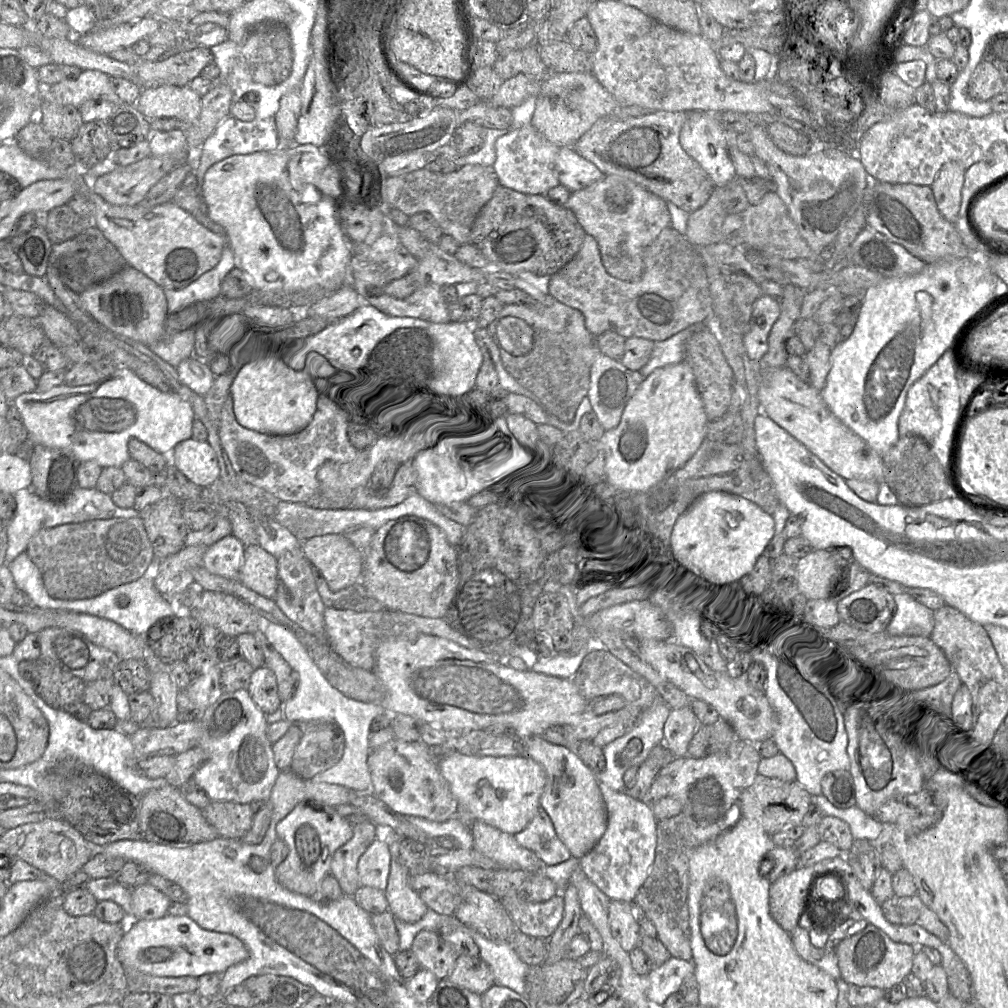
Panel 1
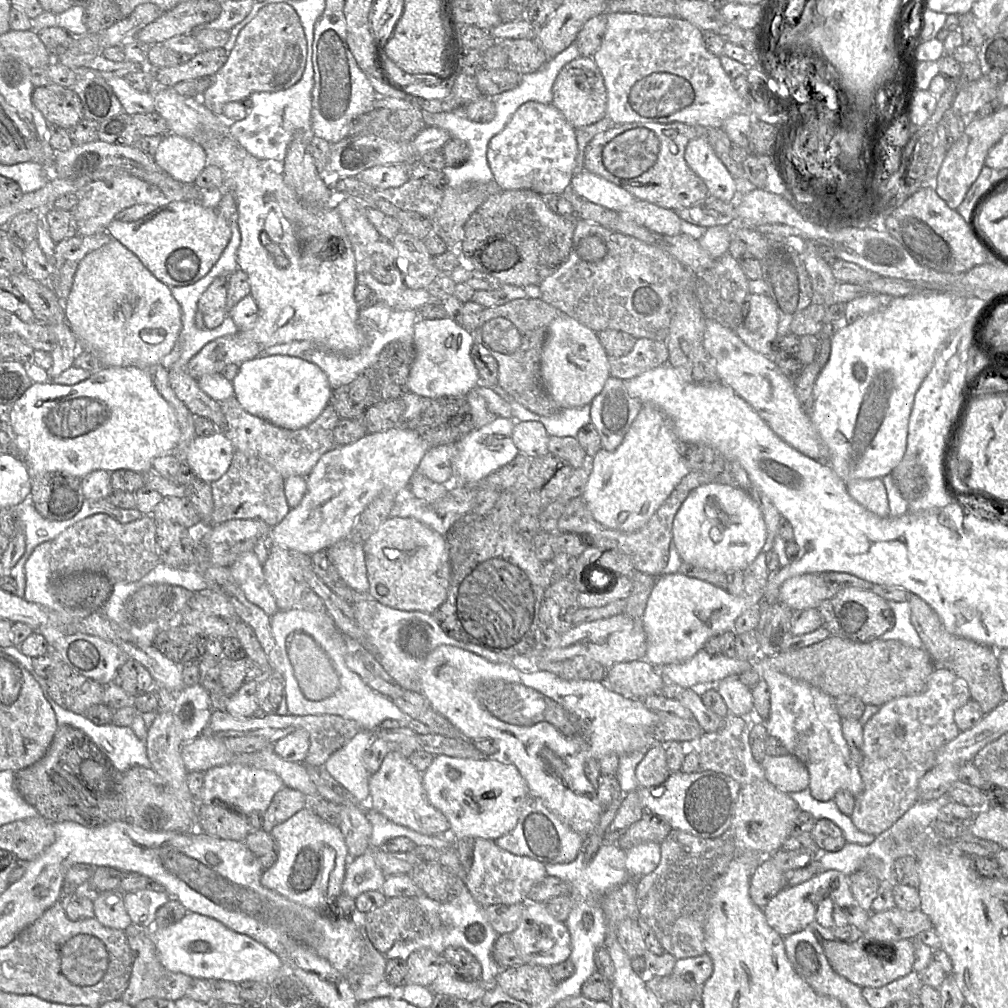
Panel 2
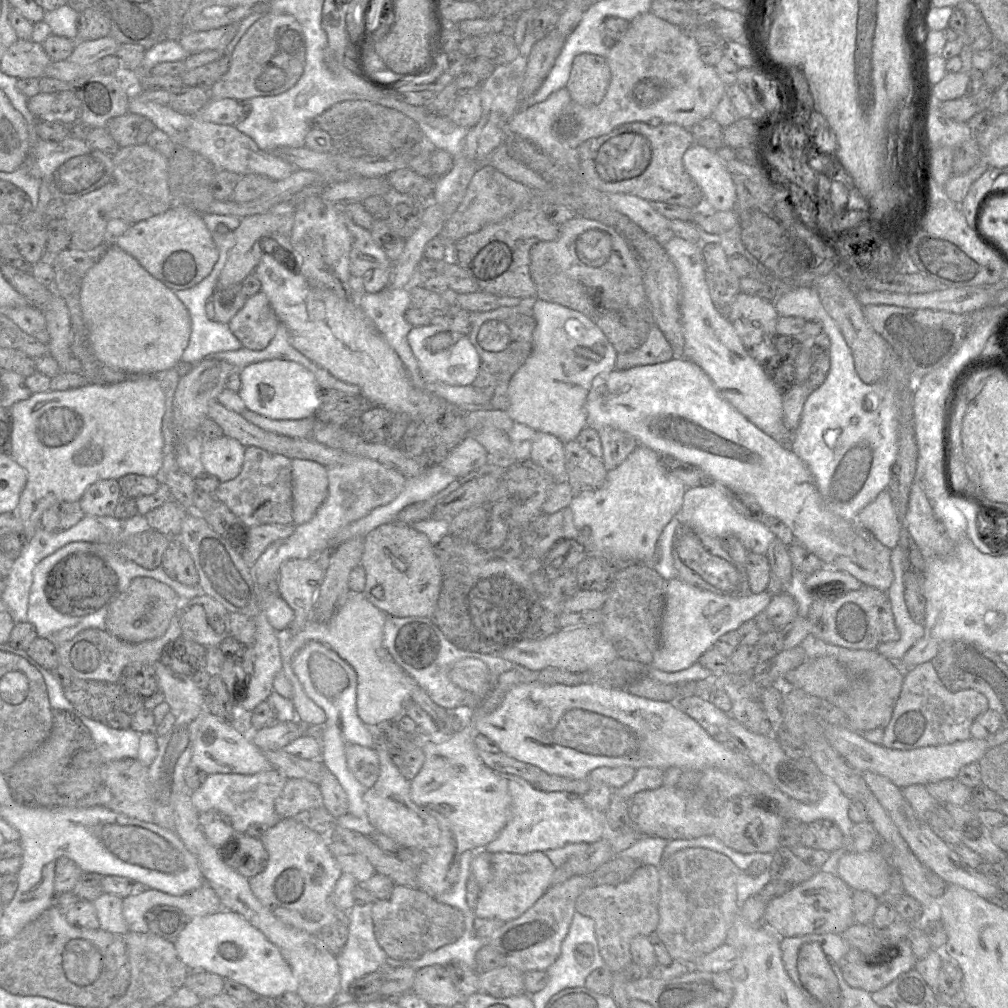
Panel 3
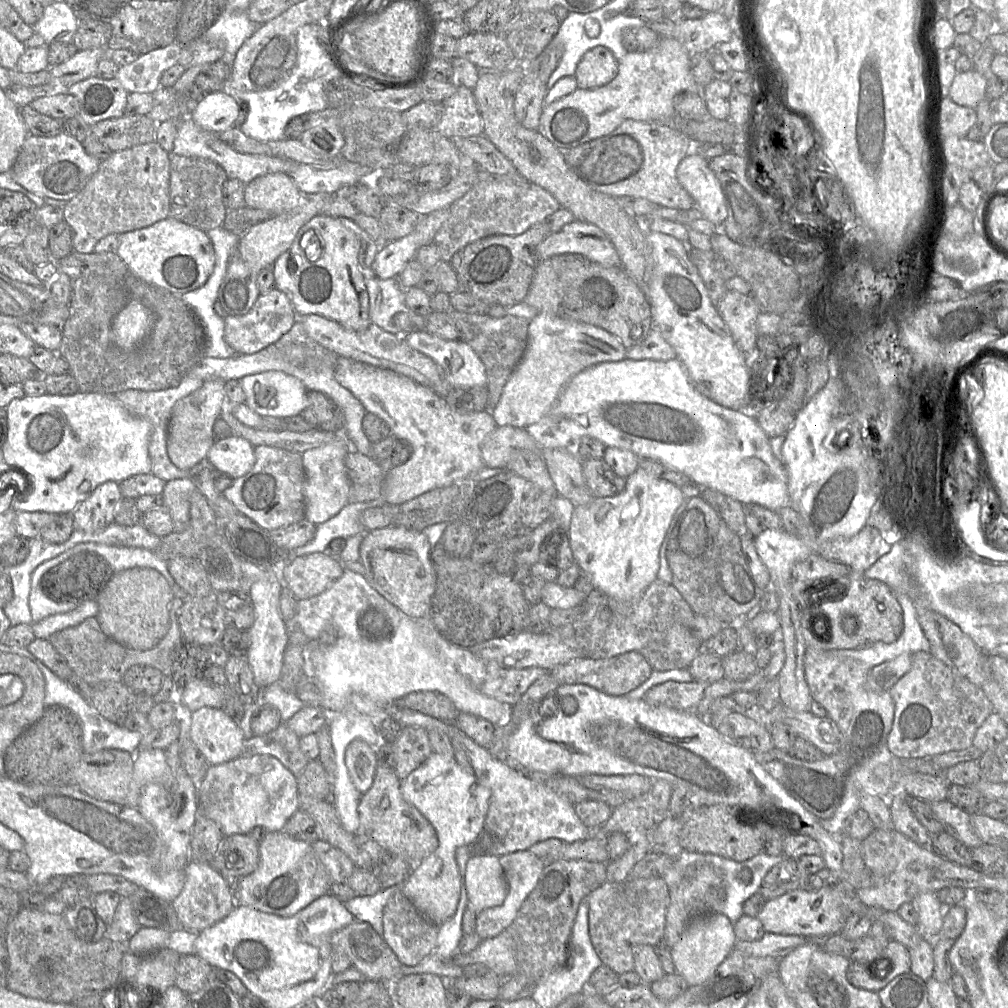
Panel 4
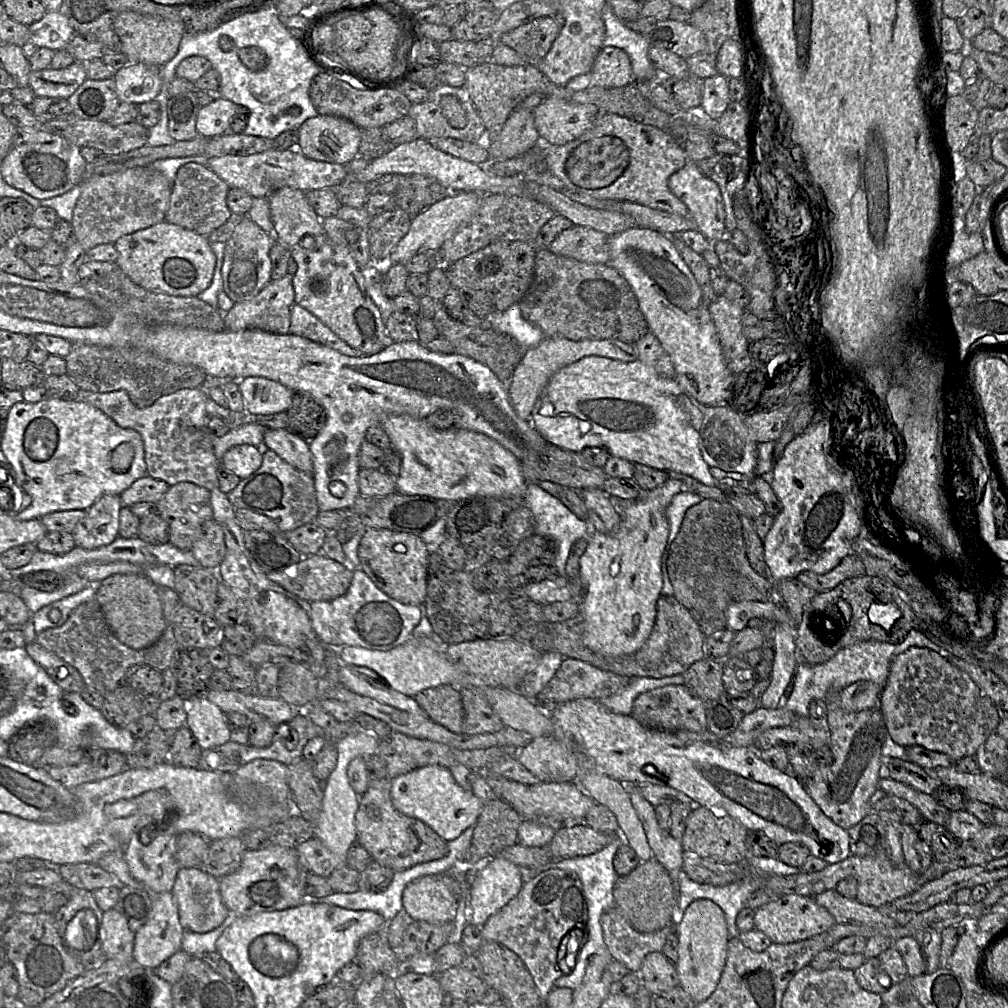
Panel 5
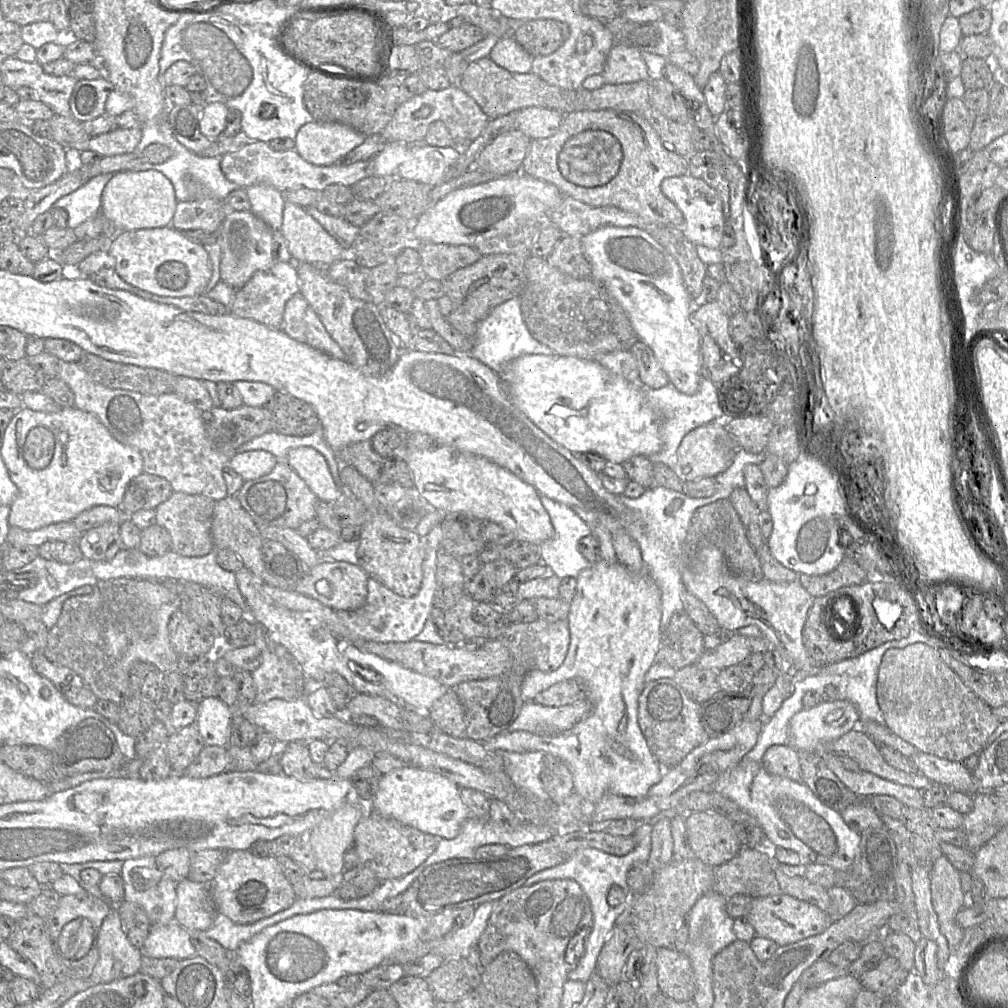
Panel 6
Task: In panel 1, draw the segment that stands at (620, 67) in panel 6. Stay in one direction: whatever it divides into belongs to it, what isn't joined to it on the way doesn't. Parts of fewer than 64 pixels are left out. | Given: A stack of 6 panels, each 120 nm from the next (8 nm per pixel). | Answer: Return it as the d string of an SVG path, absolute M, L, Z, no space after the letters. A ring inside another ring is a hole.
M552 73L541 83L531 125L549 142L572 147L598 120L609 116L619 106L593 73Z

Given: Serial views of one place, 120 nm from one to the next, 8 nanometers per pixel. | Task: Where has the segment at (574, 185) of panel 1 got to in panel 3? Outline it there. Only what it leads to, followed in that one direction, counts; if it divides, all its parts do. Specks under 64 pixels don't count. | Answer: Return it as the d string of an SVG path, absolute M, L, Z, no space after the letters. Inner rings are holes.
M605 193L614 209L629 217L634 223L640 226L646 233L653 236L660 244L670 240L674 233L670 230L670 220L658 213L649 201L637 196L621 193Z

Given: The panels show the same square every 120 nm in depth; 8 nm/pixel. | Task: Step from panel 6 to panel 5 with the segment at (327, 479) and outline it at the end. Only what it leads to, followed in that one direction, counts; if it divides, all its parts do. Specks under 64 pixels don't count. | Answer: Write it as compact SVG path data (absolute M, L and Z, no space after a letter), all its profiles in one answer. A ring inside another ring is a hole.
M266 429L264 446L302 472L313 474L313 456L308 442L289 430Z

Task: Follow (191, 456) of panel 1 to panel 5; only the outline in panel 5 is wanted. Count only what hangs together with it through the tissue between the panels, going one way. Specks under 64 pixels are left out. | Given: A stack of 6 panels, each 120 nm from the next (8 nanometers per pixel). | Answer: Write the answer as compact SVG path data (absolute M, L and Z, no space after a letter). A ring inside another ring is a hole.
M244 444L225 452L221 463L240 479L245 479L260 468L262 461L263 448Z

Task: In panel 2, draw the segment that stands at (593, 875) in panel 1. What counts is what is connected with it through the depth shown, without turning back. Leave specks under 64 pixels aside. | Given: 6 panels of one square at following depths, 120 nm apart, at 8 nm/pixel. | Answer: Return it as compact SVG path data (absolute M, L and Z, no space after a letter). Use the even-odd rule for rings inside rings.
M645 842L626 850L625 869L630 880L652 872L660 862L661 848L656 842Z

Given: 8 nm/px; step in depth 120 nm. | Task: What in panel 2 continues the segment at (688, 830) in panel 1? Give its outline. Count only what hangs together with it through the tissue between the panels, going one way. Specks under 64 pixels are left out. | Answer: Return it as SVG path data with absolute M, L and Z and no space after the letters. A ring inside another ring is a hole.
M671 829L660 844L657 867L636 882L640 916L653 929L664 950L677 960L706 953L705 924L715 884L737 853L729 833L705 839Z

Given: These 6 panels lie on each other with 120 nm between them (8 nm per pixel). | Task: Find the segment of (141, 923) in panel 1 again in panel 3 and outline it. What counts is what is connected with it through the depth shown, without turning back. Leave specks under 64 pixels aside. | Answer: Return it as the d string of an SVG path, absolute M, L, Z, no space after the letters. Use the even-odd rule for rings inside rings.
M222 909L190 919L174 940L174 946L190 970L202 969L232 979L246 985L258 996L275 999L287 992L297 992L297 981L279 948L234 911Z

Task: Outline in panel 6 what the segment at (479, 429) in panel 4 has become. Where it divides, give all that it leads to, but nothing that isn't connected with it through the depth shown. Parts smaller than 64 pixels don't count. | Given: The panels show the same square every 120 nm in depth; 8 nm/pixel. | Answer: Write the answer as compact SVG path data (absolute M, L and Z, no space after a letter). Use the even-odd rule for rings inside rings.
M435 445L431 449L399 452L413 475L413 489L431 508L442 513L465 512L481 521L494 522L511 532L515 540L541 545L554 535L550 517L543 507L539 492L509 470L493 461L452 446Z

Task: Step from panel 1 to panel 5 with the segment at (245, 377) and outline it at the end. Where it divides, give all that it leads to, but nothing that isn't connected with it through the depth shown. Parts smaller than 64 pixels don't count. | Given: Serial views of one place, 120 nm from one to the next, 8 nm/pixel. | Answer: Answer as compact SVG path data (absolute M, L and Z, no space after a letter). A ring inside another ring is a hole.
M246 377L238 381L244 409L250 415L286 412L291 406L293 391L263 377Z

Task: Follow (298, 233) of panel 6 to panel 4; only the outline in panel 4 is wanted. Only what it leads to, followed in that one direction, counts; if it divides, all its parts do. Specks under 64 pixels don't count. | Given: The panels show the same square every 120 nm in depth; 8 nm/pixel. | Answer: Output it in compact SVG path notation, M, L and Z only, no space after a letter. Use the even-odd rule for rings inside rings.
M285 173L259 176L244 187L245 205L269 211L273 216L295 208L302 196L294 181Z

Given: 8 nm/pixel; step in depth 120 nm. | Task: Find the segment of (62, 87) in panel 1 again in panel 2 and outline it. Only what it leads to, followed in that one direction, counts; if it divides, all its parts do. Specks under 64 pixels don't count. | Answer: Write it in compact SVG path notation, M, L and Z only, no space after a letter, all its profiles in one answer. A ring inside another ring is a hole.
M123 76L106 80L128 114L151 113L155 111L151 93L134 89Z

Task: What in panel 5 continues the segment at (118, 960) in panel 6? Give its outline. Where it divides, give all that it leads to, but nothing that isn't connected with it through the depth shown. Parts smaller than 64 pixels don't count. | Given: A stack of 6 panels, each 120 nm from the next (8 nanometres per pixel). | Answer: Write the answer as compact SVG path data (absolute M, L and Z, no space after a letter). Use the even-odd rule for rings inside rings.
M116 908L103 913L102 952L106 958L132 960L135 932L130 930L123 914Z

